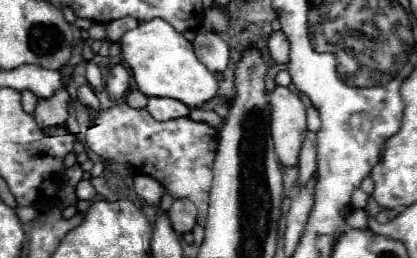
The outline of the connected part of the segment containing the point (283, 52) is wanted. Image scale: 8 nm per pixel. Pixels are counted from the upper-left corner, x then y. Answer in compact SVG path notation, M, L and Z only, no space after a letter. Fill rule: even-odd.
M277 31L269 37L269 55L275 63L287 63L289 61L289 41L283 35L283 31Z

